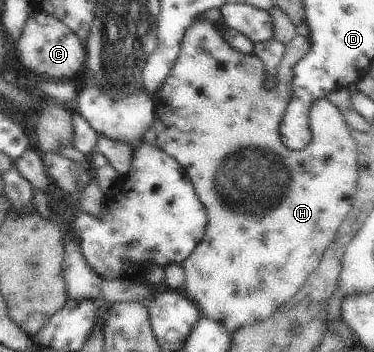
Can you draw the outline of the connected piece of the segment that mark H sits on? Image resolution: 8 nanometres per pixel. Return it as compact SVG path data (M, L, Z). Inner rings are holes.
M197 17L185 30L178 58L165 80L165 85L153 97L154 104L156 105L153 123L156 133L155 145L185 168L187 175L193 182L199 201L203 203L208 213L205 235L181 265L186 275L186 290L184 293L197 305L201 315L224 323L231 335L243 326L250 326L255 322L266 320L301 289L305 280L315 271L328 245L336 239L340 225L347 217L349 211L351 211L353 205L358 182L358 151L352 136L353 129L347 125L345 118L335 105L327 98L321 98L313 102L309 116L312 138L305 149L290 150L281 141L280 123L293 97L292 81L294 78L294 67L309 53L309 50L310 38L301 37L297 33L293 37L293 43L291 43L291 57L285 57L277 66L276 77L273 81L275 89L267 89L266 85L269 81L261 59L254 54L244 54L233 49L223 39L222 32L218 30L216 24Z

